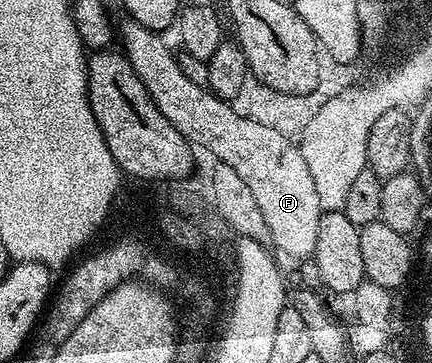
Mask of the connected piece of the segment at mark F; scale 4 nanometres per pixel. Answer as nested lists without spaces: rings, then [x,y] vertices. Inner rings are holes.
[[[124,23],[121,27],[122,54],[133,65],[137,77],[141,77],[160,113],[173,124],[177,133],[186,137],[188,143],[196,148],[204,147],[212,155],[212,160],[229,165],[245,180],[261,208],[265,225],[269,225],[276,252],[284,251],[293,259],[291,261],[310,260],[315,254],[317,229],[325,209],[317,197],[317,185],[313,185],[313,176],[305,165],[298,142],[241,117],[233,111],[230,102],[219,99],[202,82],[194,83],[179,68],[162,34],[145,29],[140,23]]]

